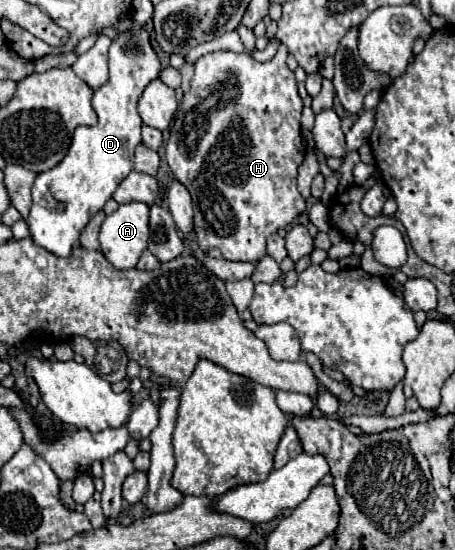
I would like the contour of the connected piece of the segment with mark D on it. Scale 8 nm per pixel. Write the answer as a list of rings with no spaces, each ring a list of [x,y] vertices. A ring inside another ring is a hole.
[[[132,28],[120,34],[110,46],[110,80],[94,92],[92,108],[98,114],[96,126],[80,126],[64,160],[38,174],[32,186],[32,208],[26,220],[36,246],[56,254],[70,256],[84,224],[104,208],[118,184],[132,172],[134,148],[142,142],[142,120],[136,106],[144,88],[158,78],[160,60],[150,46],[148,32]]]

